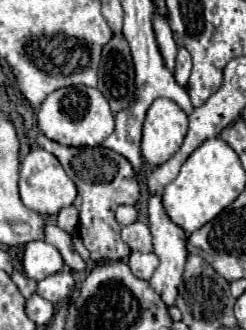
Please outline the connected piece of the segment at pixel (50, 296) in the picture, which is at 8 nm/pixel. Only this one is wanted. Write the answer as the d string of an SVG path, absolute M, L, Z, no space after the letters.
M64 267L62 271L38 281L38 289L36 293L44 299L48 299L50 303L62 303L70 297L72 289L74 289L74 275L68 267Z

